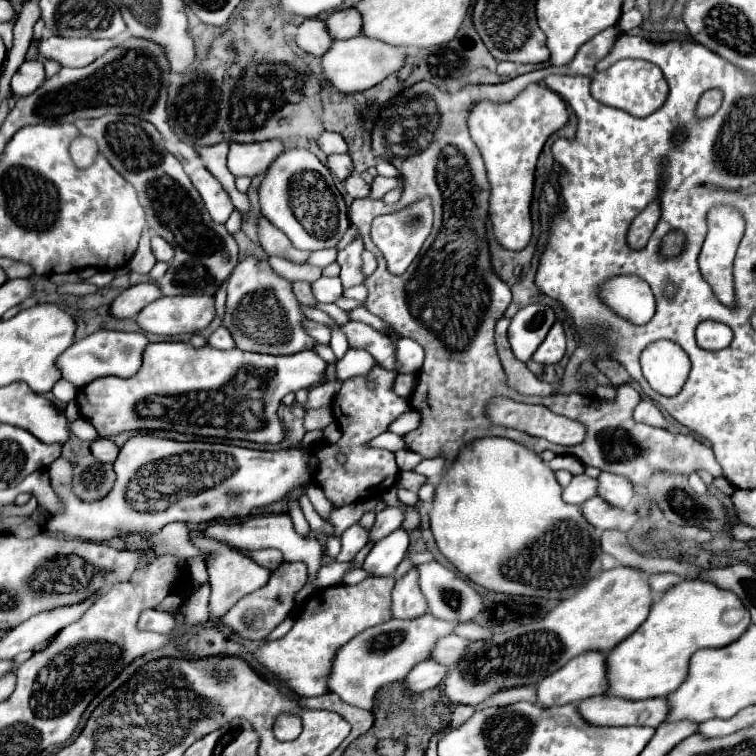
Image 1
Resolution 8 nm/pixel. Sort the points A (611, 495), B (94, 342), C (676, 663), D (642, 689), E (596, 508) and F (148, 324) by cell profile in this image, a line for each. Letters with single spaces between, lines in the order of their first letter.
A
B
C D
E
F

